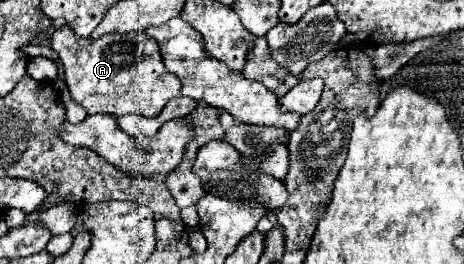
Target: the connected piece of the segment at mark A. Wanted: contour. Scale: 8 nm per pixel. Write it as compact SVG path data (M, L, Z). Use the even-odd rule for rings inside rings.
M68 26L54 30L50 38L52 50L58 52L66 68L66 84L72 100L90 114L142 114L154 118L168 100L180 96L180 80L172 76L162 62L156 40L144 32L108 34L100 40L84 40Z

